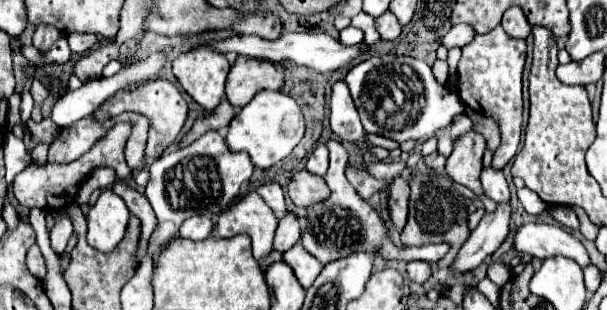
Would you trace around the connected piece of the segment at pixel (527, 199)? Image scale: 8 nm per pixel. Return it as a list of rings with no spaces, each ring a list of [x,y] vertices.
[[[527,187],[517,189],[517,195],[519,195],[519,201],[521,201],[521,205],[525,207],[525,211],[527,211],[529,215],[539,215],[539,213],[543,213],[545,207],[547,207],[547,203],[543,203],[541,197],[539,197],[535,191],[527,189]]]

